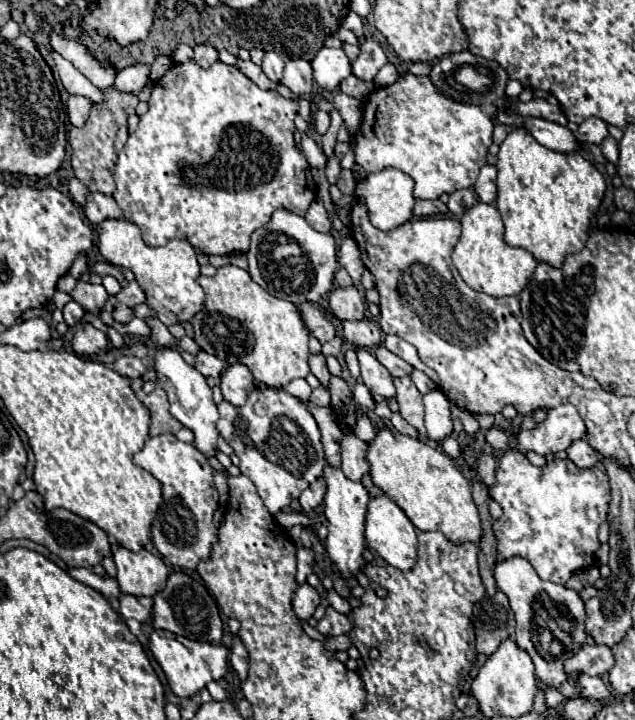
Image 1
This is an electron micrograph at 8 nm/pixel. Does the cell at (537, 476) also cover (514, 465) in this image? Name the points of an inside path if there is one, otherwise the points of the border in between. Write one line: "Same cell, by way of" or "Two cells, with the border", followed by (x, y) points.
Same cell, by way of (526, 469)

